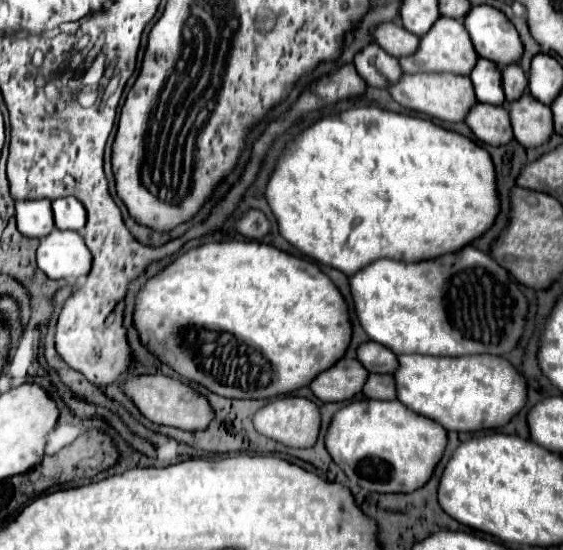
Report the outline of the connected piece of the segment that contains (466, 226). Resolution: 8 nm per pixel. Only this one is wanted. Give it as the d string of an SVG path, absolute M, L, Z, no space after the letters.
M361 106L355 110L345 110L341 114L331 114L321 118L317 124L307 128L301 136L295 138L293 144L285 150L285 154L279 158L277 170L271 176L267 184L267 200L269 206L273 208L273 214L277 216L279 222L279 232L281 236L291 242L295 248L299 248L305 256L341 270L343 274L351 276L351 272L357 272L359 268L365 268L365 264L371 264L371 260L381 260L381 258L391 258L391 260L431 260L431 256L443 256L443 252L457 252L457 248L465 248L473 240L481 238L491 226L495 224L495 218L499 214L501 202L499 202L499 192L497 192L497 176L495 176L495 166L491 162L489 152L473 142L467 136L461 136L457 132L445 130L431 120L407 116L407 114L397 114L389 110L381 110L377 106Z

